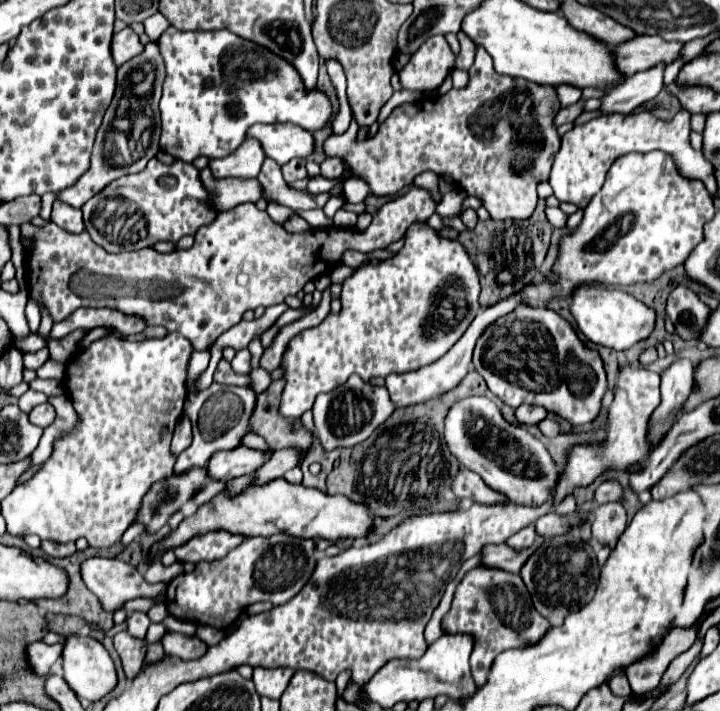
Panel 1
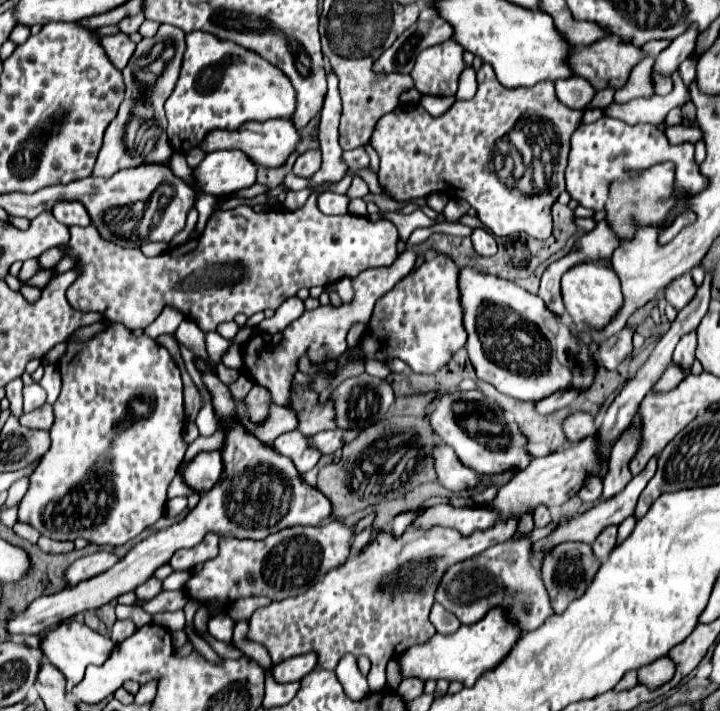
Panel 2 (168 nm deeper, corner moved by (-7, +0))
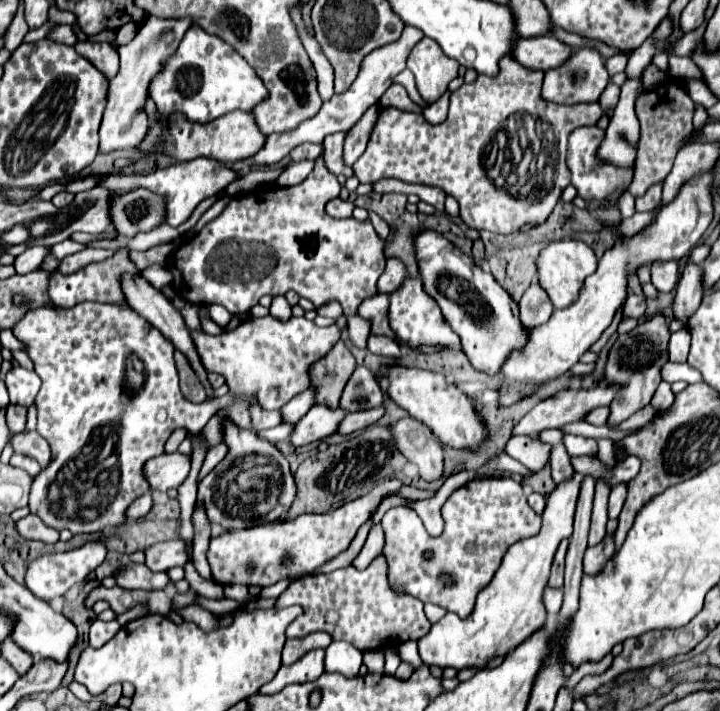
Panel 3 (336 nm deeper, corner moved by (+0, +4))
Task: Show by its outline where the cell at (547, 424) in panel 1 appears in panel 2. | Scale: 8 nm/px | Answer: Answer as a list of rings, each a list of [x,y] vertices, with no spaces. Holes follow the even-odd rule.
[[[574,412],[564,422],[564,434],[568,440],[584,440],[586,436],[592,436],[596,432],[594,416],[588,412]]]

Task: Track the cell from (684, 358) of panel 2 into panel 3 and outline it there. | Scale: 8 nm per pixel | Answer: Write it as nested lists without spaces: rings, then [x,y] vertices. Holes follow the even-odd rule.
[[[691,264],[691,266],[685,266],[683,270],[683,278],[677,286],[677,296],[673,302],[673,318],[681,320],[683,324],[691,320],[693,312],[697,312],[701,304],[701,296],[703,296],[701,276],[703,276],[701,266]]]

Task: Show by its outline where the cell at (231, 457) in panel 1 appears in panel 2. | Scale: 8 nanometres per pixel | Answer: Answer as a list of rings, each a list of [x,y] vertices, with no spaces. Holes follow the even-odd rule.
[[[200,452],[188,462],[182,462],[178,468],[180,476],[184,478],[184,484],[192,490],[208,492],[216,480],[222,476],[222,464],[220,464],[220,452]]]

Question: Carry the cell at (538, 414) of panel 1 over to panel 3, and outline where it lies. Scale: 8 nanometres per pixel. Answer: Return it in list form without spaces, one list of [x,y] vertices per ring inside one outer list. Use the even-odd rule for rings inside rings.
[[[631,294],[625,302],[625,308],[623,308],[623,318],[641,318],[645,314],[645,296],[635,296]]]

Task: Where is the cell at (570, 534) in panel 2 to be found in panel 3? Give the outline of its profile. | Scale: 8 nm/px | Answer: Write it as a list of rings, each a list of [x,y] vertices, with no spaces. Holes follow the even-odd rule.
[[[619,482],[619,484],[615,484],[615,486],[611,488],[611,496],[609,496],[609,518],[611,518],[611,520],[617,520],[621,508],[623,508],[623,504],[625,504],[625,492],[627,492],[625,484],[627,484],[627,482]]]

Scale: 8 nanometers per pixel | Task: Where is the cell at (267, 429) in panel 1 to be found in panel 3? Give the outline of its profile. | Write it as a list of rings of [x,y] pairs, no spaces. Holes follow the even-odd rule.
[[[337,342],[325,358],[309,368],[311,388],[315,390],[315,404],[329,404],[329,408],[337,408],[337,400],[341,398],[341,392],[353,370],[355,358],[343,342]]]

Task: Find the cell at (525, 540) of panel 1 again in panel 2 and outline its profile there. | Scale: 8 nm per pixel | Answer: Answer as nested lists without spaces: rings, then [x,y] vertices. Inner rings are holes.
[[[536,506],[536,510],[534,510],[534,524],[536,524],[536,528],[544,528],[544,526],[548,526],[552,522],[552,516],[550,516],[550,510],[546,508],[546,506]]]

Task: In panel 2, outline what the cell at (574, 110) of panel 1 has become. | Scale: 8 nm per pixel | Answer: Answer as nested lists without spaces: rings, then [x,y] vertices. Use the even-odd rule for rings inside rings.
[[[604,88],[596,94],[596,100],[592,100],[592,104],[588,108],[606,108],[614,102],[614,88]]]

